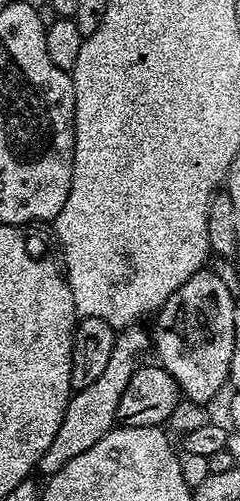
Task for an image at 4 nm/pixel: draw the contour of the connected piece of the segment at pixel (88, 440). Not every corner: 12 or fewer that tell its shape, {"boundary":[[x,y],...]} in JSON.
{"boundary":[[119,329],[90,386],[73,391],[38,465],[53,476],[117,427],[126,382],[150,348]]}

